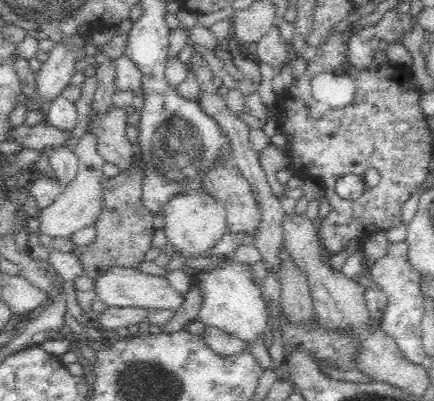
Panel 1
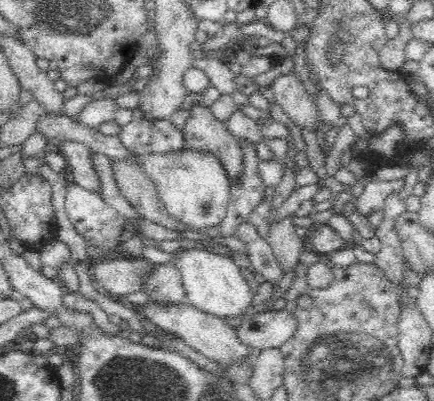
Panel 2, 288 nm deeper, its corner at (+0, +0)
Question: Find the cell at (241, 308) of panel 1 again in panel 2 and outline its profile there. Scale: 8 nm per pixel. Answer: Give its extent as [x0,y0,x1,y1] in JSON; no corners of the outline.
[176,246,254,320]

